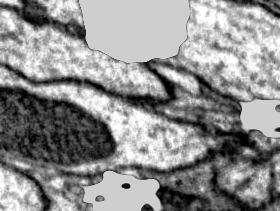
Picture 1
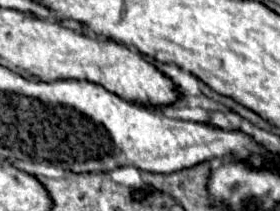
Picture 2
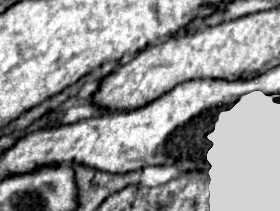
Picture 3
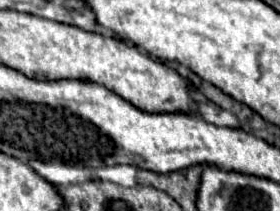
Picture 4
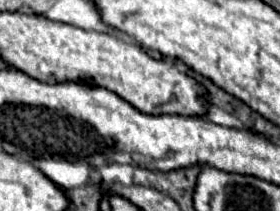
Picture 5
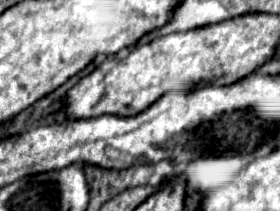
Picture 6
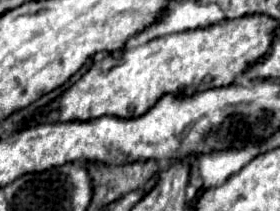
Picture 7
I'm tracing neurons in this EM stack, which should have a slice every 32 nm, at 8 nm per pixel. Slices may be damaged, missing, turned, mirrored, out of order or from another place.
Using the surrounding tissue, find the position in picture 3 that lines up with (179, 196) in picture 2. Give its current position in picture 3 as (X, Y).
(100, 196)

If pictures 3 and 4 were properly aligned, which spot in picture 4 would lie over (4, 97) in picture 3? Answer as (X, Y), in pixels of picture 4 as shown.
(275, 97)

